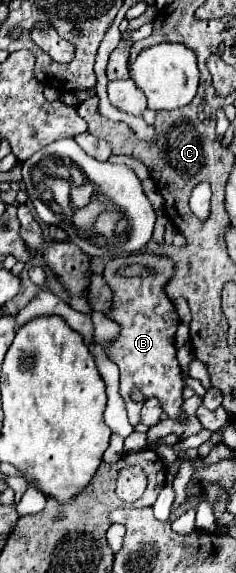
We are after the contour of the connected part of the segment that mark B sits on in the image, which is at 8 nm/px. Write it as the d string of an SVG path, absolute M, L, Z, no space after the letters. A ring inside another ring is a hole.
M135 253L129 257L115 257L107 263L105 267L105 281L113 289L113 313L111 319L117 321L123 329L117 341L109 349L109 359L117 363L121 371L121 397L125 399L127 405L127 415L129 423L137 425L139 423L139 411L143 403L135 403L131 399L133 389L139 389L145 397L155 395L161 401L163 413L167 413L169 419L183 421L183 381L181 381L181 367L177 361L177 349L175 349L175 331L179 327L179 315L173 307L173 303L167 299L163 287L173 275L173 263L163 257L153 257L153 255L143 255ZM131 263L139 263L145 269L151 271L147 277L123 277L117 275L117 267L125 267Z

